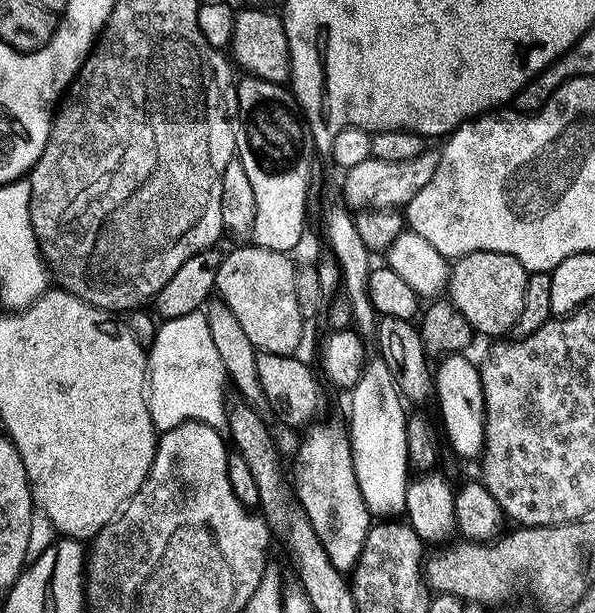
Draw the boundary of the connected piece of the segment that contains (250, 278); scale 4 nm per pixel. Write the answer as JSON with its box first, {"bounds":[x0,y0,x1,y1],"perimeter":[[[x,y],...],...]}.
{"bounds":[216,245,307,355],"perimeter":[[[256,245],[249,247],[237,247],[230,255],[226,254],[217,266],[216,294],[224,302],[228,309],[234,313],[247,337],[254,346],[261,351],[279,353],[280,355],[292,355],[301,343],[301,334],[307,327],[307,321],[299,313],[299,302],[296,296],[295,283],[298,264],[293,264],[293,255],[284,251],[267,249]]]}

